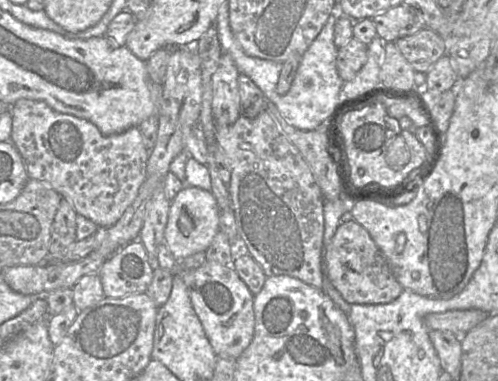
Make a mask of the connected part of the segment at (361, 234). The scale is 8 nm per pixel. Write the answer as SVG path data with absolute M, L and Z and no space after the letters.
M354 220L340 223L331 242L325 248L323 245L323 275L328 278L343 299L351 305L387 304L397 299L404 290L369 233Z

